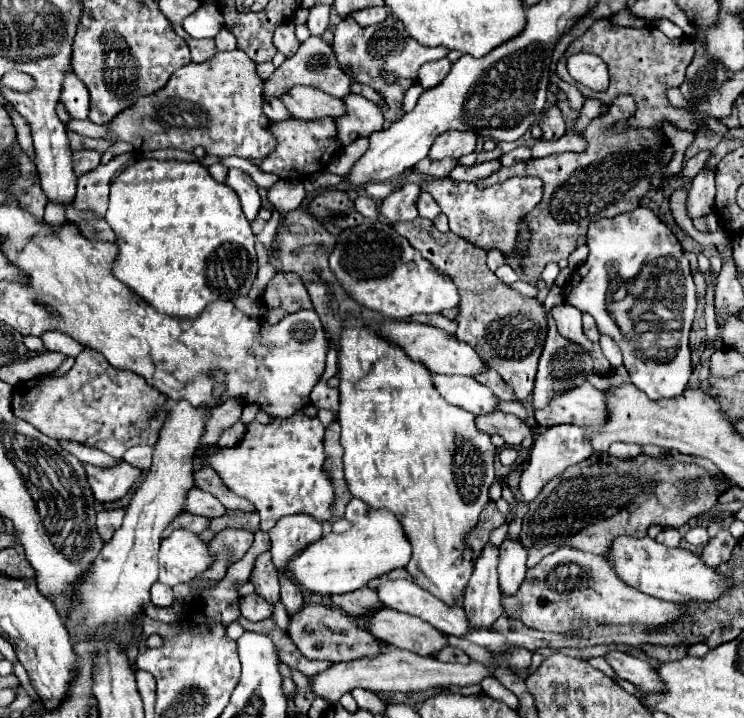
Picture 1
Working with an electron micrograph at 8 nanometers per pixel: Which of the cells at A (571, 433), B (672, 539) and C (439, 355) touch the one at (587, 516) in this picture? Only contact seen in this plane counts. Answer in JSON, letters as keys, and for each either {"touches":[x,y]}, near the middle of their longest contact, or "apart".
{"A":{"touches":[558,475]},"B":{"touches":[672,527]},"C":"apart"}

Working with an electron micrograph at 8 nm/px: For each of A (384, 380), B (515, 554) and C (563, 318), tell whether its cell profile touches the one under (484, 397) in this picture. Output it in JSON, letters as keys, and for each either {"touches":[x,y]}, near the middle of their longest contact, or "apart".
{"A":{"touches":[448,401]},"B":"apart","C":"apart"}

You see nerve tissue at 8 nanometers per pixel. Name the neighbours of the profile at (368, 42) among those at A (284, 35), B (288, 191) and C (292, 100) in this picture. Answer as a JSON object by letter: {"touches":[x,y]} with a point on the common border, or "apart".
{"A":"apart","B":"apart","C":"apart"}

